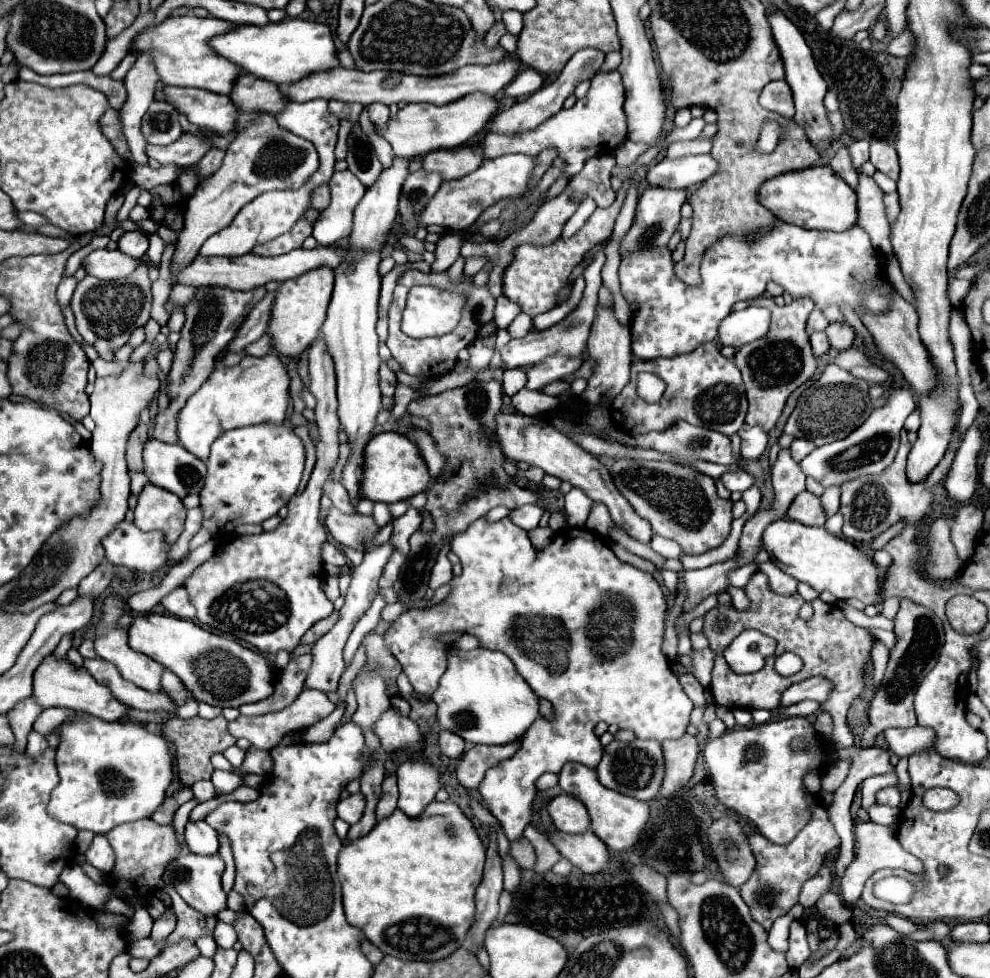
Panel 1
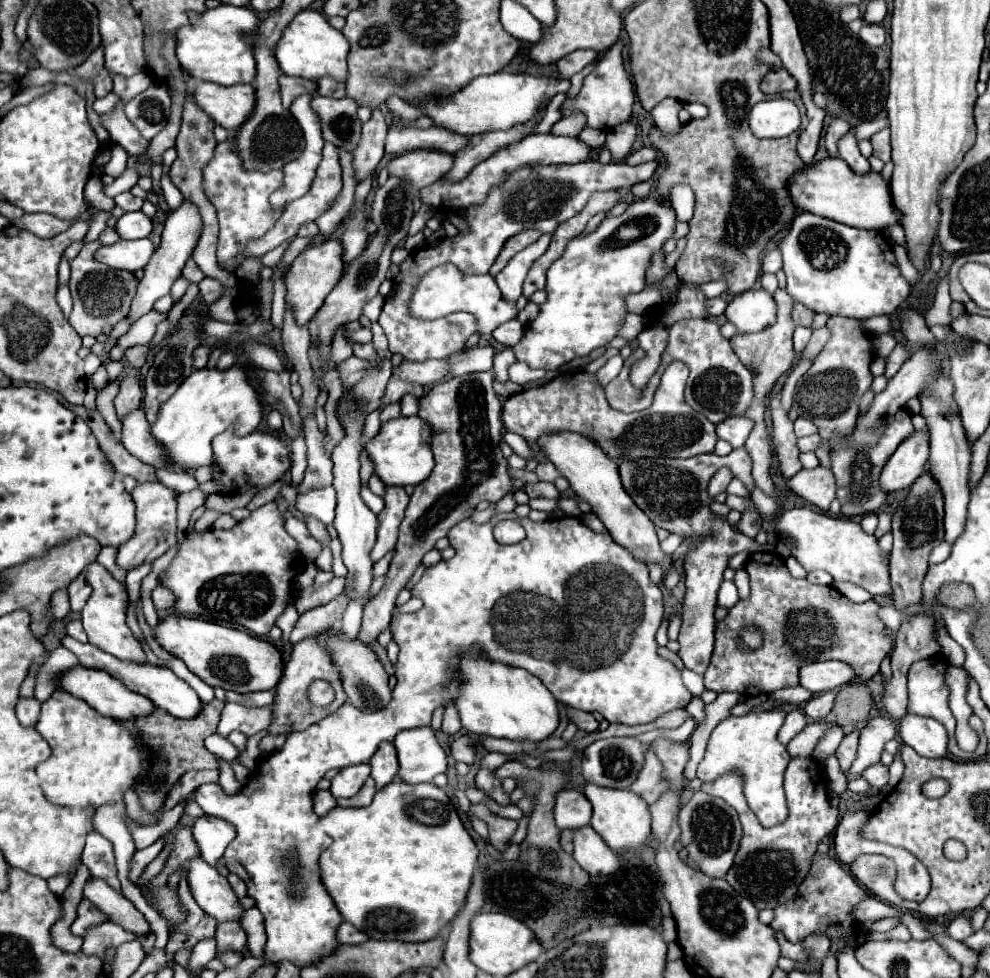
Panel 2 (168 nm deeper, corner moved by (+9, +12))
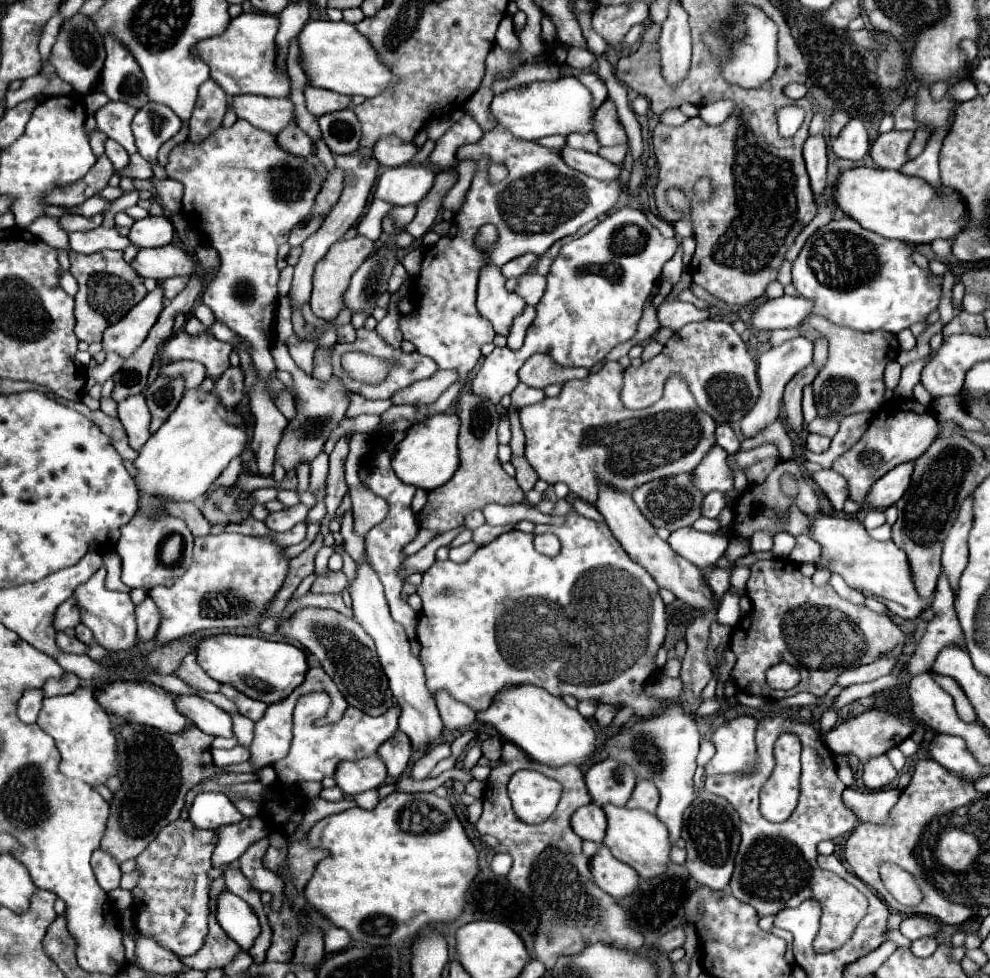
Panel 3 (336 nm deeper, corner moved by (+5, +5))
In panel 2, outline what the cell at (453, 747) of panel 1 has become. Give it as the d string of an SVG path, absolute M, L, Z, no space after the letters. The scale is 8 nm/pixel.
M448 704L448 706L444 708L444 722L442 722L442 732L452 736L452 734L456 734L460 728L462 728L462 724L460 724L458 710L456 710L456 706L454 706L454 704Z

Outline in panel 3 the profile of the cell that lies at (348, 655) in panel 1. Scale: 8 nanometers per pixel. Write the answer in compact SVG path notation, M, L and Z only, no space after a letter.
M427 529L419 530L415 539L404 547L403 549L404 554L406 556L410 556L417 553L420 549L422 549L422 547L424 547L432 539L434 539L434 537L436 537L436 534L430 530Z

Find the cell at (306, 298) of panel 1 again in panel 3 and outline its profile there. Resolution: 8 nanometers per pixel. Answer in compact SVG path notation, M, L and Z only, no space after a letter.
M358 235L354 239L340 239L338 243L334 243L326 257L322 257L316 267L314 267L314 275L312 275L312 299L310 299L310 307L312 313L324 321L332 321L340 311L342 311L342 295L350 283L352 273L364 263L364 259L374 251L374 241Z

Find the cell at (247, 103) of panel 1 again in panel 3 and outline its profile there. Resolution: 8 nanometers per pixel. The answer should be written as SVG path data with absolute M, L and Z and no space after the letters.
M310 85L304 89L304 97L306 97L308 111L316 117L350 107L350 97L328 91L328 89L316 89L316 87L310 87Z

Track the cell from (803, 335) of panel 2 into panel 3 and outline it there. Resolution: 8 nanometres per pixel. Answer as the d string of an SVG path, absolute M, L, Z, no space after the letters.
M796 337L796 339L784 341L782 345L772 347L766 353L760 355L760 359L758 359L758 381L760 381L760 389L762 391L760 391L760 397L758 397L756 405L742 419L742 433L744 433L744 437L756 435L768 423L778 419L780 405L782 405L782 393L784 393L786 383L792 379L792 375L796 375L800 369L804 369L810 363L812 363L812 341L808 341L806 337Z

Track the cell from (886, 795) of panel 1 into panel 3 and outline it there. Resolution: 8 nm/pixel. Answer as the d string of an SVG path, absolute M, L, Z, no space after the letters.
M886 755L874 757L864 765L864 785L872 791L878 791L886 785L890 785L896 779L896 769L892 767L892 763L888 761Z

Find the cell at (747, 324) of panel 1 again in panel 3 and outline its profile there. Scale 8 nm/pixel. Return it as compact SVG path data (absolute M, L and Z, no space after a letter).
M782 295L760 303L750 317L750 327L756 331L774 331L786 327L798 327L812 309L812 301L804 297Z

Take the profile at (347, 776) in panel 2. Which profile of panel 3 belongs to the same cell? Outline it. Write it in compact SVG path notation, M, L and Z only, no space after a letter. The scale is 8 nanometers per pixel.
M374 755L360 761L342 761L334 779L346 797L354 797L368 789L380 787L384 781L388 781L388 775L384 763L378 759L378 755Z

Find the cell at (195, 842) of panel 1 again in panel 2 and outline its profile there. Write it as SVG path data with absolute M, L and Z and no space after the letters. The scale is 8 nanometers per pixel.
M202 816L202 818L194 820L192 830L194 830L194 838L198 840L202 858L227 877L230 873L229 870L225 866L219 865L218 860L222 858L226 846L236 838L234 826L222 818Z

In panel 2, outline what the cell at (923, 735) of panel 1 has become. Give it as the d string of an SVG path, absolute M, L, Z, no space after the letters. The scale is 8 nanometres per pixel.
M906 714L898 728L900 740L912 746L918 754L926 758L946 758L948 756L948 732L934 718Z

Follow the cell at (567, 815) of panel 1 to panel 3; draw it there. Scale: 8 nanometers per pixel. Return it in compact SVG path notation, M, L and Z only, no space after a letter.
M588 803L574 811L574 817L570 817L570 825L580 839L602 843L606 831L606 815L596 803Z

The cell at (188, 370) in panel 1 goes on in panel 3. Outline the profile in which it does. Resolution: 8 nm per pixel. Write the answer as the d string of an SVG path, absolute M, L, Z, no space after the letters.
M158 375L156 381L144 391L148 409L152 413L152 423L150 423L150 431L154 433L166 419L168 415L176 409L176 405L182 399L184 393L184 379L180 375L176 377L164 377Z

